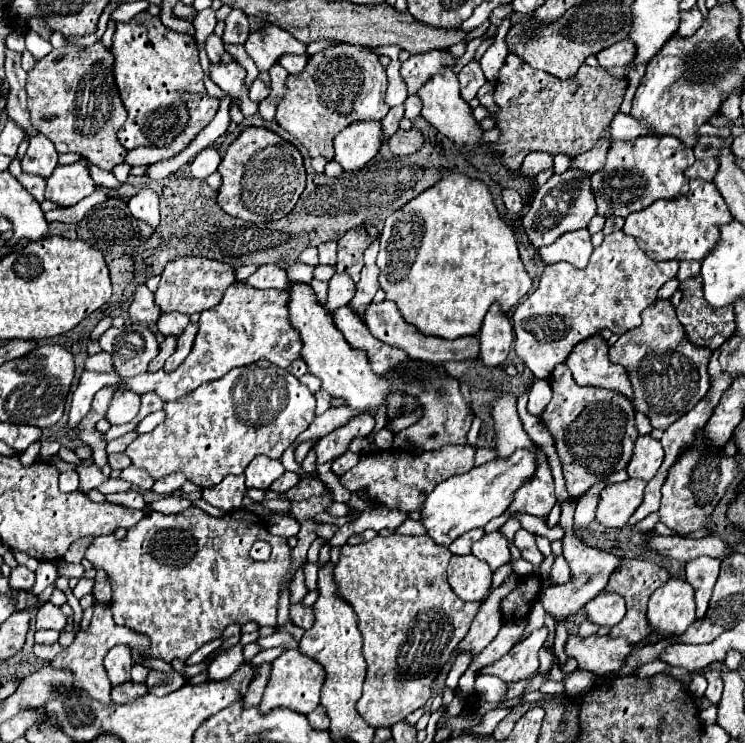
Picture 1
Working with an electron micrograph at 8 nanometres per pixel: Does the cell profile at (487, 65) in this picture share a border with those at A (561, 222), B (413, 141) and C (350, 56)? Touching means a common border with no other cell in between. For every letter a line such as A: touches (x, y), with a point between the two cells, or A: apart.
A: apart
B: apart
C: apart

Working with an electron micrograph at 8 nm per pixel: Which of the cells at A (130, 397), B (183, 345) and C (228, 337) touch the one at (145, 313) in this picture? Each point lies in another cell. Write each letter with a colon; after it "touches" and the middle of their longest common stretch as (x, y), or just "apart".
A: apart
B: apart
C: apart

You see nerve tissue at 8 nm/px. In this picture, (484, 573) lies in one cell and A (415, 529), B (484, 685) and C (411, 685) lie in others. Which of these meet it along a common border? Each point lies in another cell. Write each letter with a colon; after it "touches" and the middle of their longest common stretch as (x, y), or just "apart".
A: apart
B: apart
C: touches (452, 589)

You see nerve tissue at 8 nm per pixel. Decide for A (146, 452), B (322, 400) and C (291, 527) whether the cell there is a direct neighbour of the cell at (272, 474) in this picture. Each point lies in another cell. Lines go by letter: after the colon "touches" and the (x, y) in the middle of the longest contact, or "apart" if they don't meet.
A: touches (259, 455)
B: apart
C: apart

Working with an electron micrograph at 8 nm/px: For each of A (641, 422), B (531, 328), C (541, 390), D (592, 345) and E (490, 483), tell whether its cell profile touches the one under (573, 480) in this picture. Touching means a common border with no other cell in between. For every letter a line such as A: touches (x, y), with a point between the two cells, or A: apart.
A: touches (635, 425)
B: touches (554, 368)
C: touches (549, 399)
D: touches (595, 386)
E: apart

